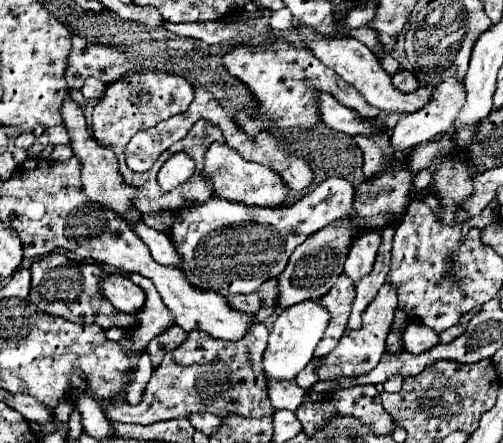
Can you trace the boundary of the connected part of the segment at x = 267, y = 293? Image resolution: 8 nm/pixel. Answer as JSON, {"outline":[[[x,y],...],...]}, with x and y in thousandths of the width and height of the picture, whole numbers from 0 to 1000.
{"outline":[[[551,630],[531,634],[531,639],[515,652],[515,666],[523,670],[523,688],[527,688],[527,698],[539,698],[539,693],[547,688],[547,657],[551,657]]]}

